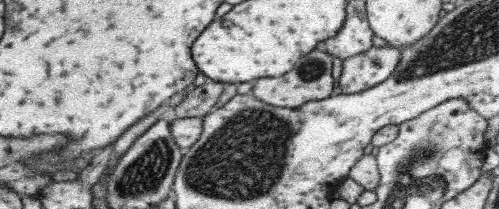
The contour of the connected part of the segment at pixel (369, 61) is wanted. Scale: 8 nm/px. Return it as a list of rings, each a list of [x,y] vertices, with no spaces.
[[[374,47],[342,61],[338,87],[343,94],[355,94],[383,82],[398,65],[399,48]]]

